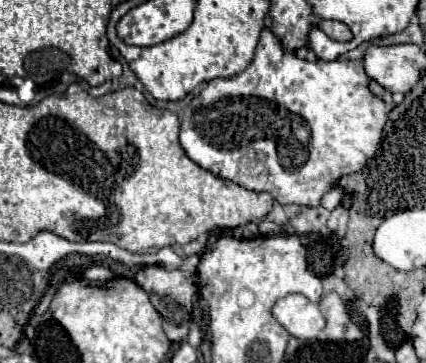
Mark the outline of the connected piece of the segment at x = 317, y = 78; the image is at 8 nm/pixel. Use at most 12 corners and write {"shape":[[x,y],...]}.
{"shape":[[253,61],[183,109],[215,177],[317,207],[375,155],[361,61]]}

